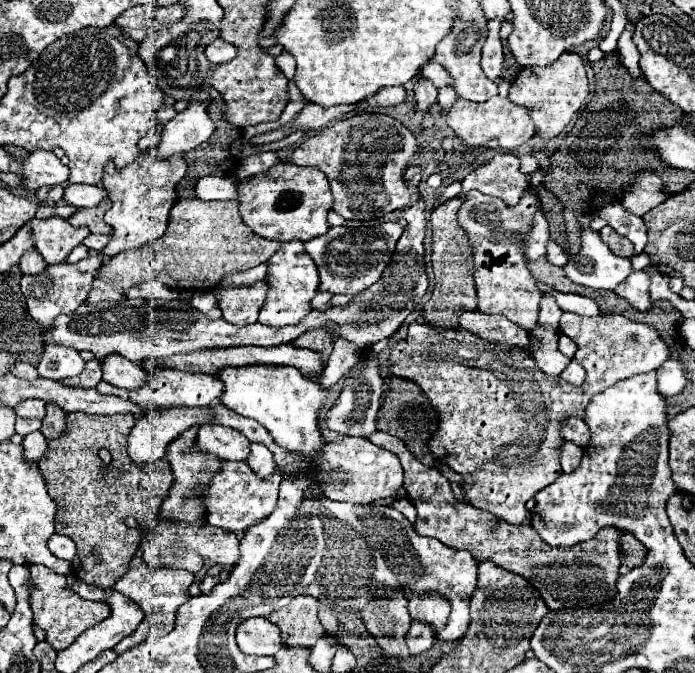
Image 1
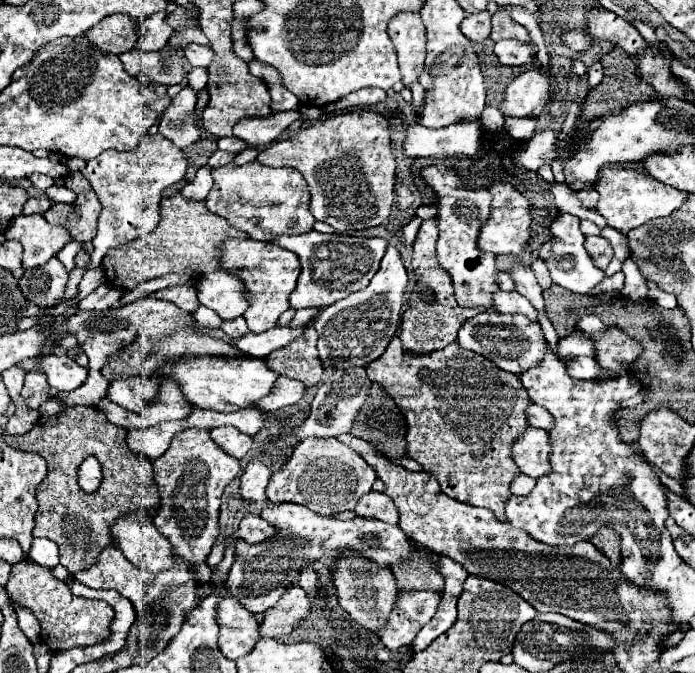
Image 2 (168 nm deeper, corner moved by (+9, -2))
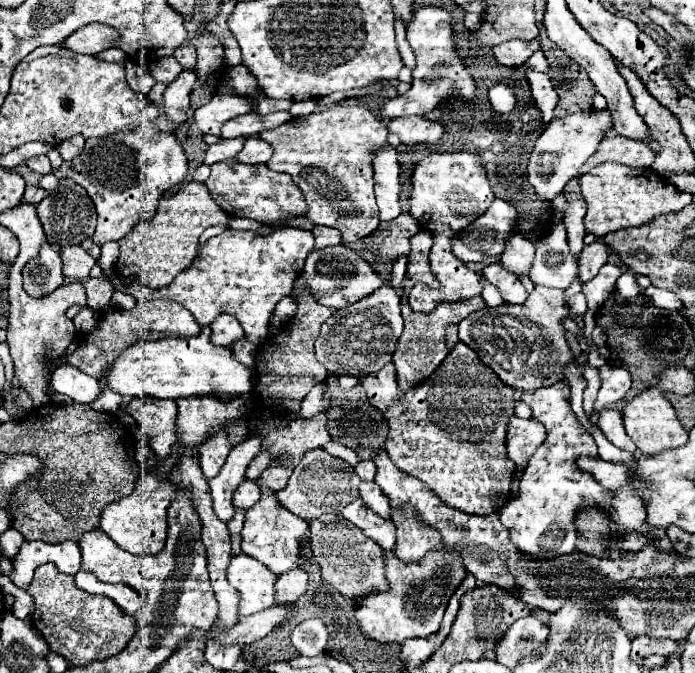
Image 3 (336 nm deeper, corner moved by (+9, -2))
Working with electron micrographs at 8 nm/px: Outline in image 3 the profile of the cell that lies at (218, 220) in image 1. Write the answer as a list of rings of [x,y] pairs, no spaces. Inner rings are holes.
[[[189,181],[175,195],[159,199],[153,219],[137,223],[129,235],[119,239],[121,255],[115,271],[151,289],[163,289],[171,285],[177,273],[191,265],[201,233],[211,225],[227,225],[227,219],[229,215],[211,199],[207,187],[199,181]]]

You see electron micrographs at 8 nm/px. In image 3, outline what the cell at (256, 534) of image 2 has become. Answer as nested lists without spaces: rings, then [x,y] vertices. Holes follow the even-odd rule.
[[[263,491],[261,499],[247,509],[245,515],[245,525],[243,525],[243,543],[241,549],[243,553],[251,555],[253,559],[257,559],[259,563],[265,563],[265,567],[269,567],[275,575],[281,575],[287,569],[295,569],[299,567],[299,545],[301,539],[305,537],[305,533],[309,533],[309,523],[299,519],[297,515],[291,515],[291,511],[287,511],[275,497],[275,493]]]

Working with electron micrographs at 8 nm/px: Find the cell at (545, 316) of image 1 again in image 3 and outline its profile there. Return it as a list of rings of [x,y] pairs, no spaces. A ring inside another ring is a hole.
[[[515,231],[515,235],[511,235],[511,239],[507,241],[507,251],[503,251],[501,255],[501,263],[515,271],[517,275],[527,275],[533,257],[535,257],[533,243],[527,239],[527,235]]]

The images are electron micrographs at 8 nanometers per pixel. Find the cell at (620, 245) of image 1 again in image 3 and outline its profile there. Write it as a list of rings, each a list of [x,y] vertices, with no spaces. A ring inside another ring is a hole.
[[[595,241],[587,245],[579,255],[579,279],[583,283],[591,281],[599,273],[599,269],[607,263],[607,257],[609,257],[609,249],[603,241]]]

